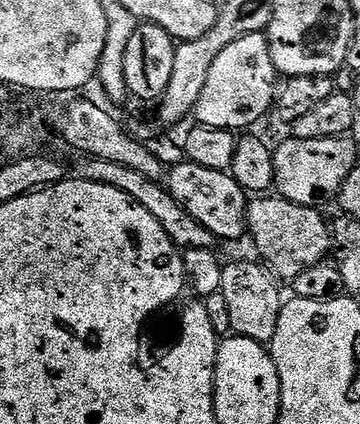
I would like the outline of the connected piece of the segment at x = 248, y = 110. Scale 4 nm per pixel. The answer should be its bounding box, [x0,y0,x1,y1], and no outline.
[193,31,277,131]

